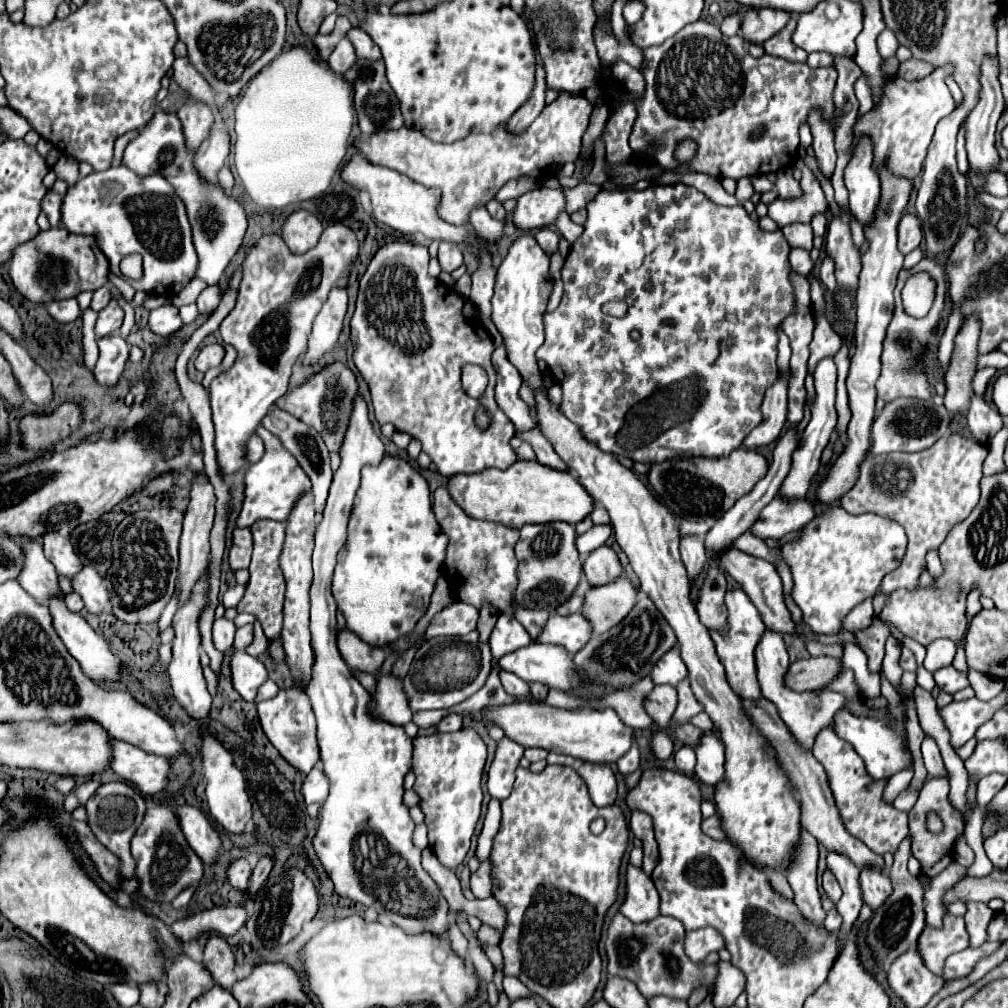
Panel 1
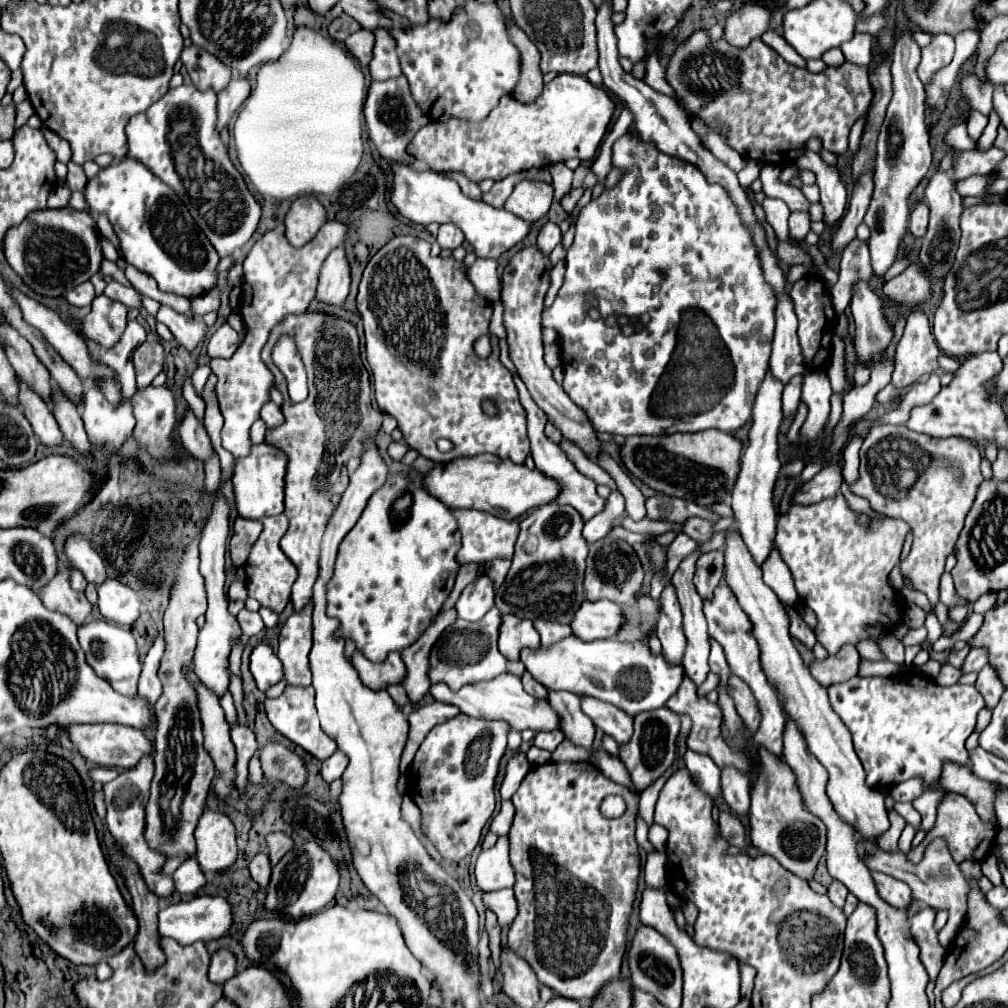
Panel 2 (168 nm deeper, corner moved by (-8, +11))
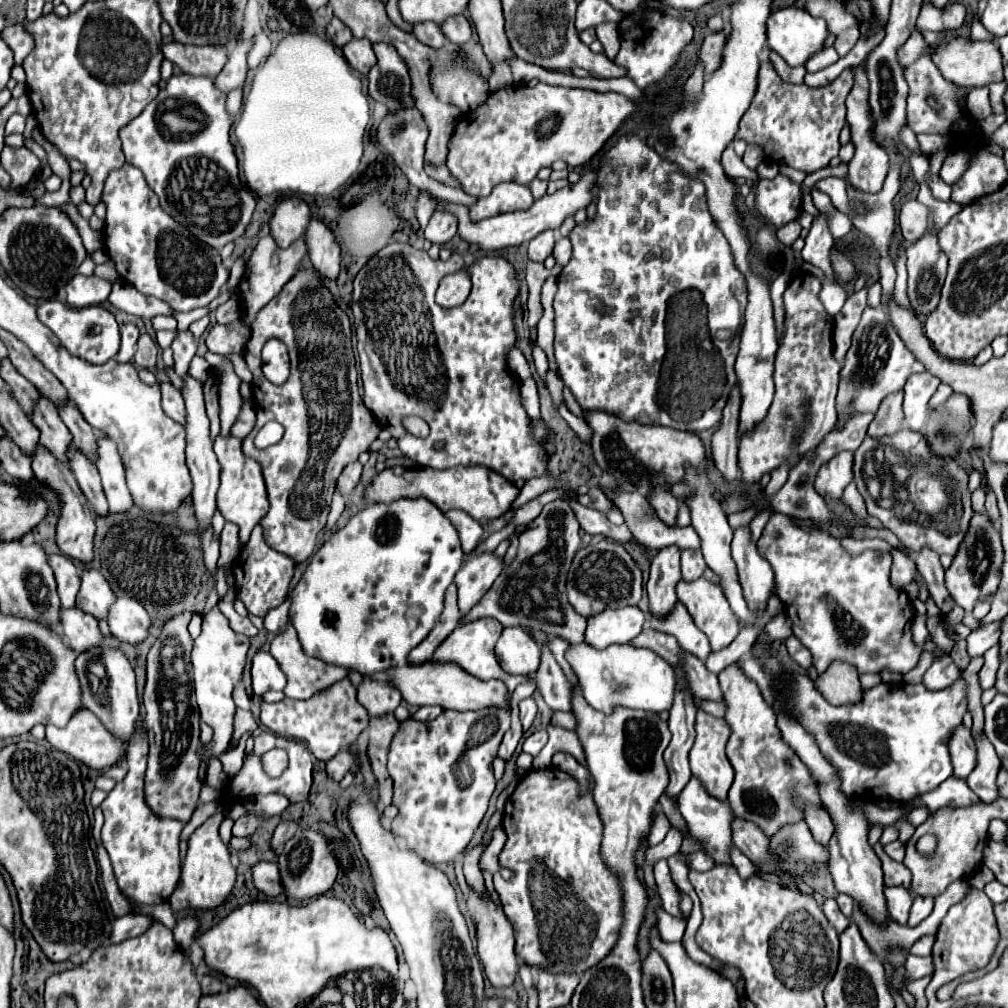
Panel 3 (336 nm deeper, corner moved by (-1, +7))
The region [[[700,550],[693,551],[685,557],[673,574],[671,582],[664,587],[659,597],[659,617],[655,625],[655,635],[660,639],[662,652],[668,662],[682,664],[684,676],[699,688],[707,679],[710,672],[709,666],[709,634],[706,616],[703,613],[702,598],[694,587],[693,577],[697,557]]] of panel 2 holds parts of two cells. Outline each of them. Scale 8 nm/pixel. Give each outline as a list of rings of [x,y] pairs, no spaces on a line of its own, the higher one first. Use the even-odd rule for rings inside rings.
[[[700,550],[693,551],[692,554],[685,557],[678,566],[678,570],[673,574],[671,583],[676,588],[678,604],[681,607],[681,628],[683,628],[685,637],[685,651],[681,656],[681,664],[684,669],[684,676],[692,681],[693,685],[699,688],[707,679],[710,672],[709,666],[709,634],[706,622],[706,616],[703,613],[702,598],[698,595],[694,587],[693,577],[695,572],[695,563],[697,557],[701,555]]]
[[[671,582],[664,587],[659,597],[659,617],[655,625],[655,635],[660,639],[662,652],[668,662],[681,664],[685,651],[685,637],[681,628],[681,607],[678,604],[676,588]]]

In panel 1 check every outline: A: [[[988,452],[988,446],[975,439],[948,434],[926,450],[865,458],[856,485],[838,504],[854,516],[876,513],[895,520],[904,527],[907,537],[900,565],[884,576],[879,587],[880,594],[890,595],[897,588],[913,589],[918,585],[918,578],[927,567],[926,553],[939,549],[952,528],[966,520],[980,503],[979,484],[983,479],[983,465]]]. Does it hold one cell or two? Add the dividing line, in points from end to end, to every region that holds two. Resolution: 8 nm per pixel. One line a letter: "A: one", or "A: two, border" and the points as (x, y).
A: one

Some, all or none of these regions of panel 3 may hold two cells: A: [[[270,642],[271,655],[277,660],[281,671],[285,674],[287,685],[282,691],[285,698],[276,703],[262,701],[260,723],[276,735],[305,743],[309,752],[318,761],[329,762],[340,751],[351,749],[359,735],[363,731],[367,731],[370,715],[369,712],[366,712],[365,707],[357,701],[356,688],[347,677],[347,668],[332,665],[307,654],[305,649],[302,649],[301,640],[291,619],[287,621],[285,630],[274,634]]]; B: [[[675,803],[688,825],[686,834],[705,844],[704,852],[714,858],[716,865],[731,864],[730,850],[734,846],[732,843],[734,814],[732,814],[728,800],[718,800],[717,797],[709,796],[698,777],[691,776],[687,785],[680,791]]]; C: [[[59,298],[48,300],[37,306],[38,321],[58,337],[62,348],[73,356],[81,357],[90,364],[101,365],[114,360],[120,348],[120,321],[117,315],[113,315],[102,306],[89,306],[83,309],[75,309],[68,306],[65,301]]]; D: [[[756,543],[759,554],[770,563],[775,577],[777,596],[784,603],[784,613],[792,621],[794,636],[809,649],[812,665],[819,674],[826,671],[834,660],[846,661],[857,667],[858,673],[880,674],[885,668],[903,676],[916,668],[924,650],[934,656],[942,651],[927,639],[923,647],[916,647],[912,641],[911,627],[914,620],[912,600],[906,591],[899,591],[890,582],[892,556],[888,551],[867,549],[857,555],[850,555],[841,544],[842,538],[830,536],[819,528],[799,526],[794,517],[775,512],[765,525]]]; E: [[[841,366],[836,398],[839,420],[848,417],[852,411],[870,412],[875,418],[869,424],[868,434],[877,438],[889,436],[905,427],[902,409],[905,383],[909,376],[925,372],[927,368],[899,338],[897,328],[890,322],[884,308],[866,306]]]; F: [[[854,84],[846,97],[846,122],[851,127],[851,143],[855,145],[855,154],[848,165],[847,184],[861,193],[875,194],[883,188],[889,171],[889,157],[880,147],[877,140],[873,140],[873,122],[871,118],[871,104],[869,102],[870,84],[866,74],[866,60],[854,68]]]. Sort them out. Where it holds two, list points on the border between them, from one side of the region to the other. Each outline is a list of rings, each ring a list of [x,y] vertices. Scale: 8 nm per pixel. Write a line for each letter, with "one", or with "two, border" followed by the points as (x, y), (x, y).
A: two, border (346, 677), (333, 682), (304, 699), (285, 697)
B: one
C: one
D: one
E: two, border (903, 390), (897, 389), (886, 395), (880, 401), (874, 413)
F: one

